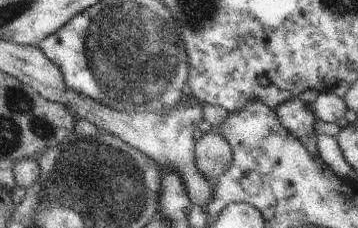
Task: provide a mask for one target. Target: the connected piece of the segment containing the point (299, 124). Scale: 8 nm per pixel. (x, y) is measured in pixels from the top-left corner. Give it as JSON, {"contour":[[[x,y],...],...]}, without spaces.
{"contour":[[[299,98],[282,103],[276,113],[282,127],[290,131],[298,141],[305,141],[309,136],[316,136],[316,117],[312,108]]]}

